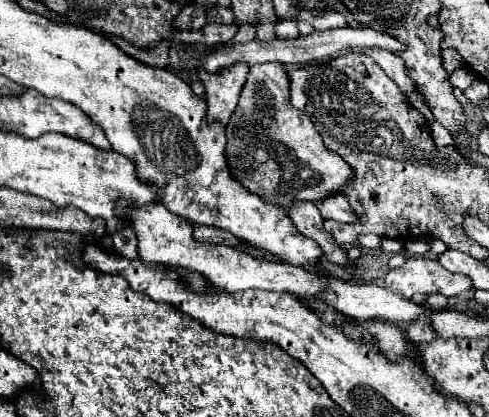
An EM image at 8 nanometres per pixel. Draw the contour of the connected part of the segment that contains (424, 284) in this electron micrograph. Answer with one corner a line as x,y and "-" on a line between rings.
412,256
402,268
390,270
386,274
386,288
406,298
412,298
418,292
440,292
444,296
458,296
472,288
472,280
462,274
446,272
434,258

